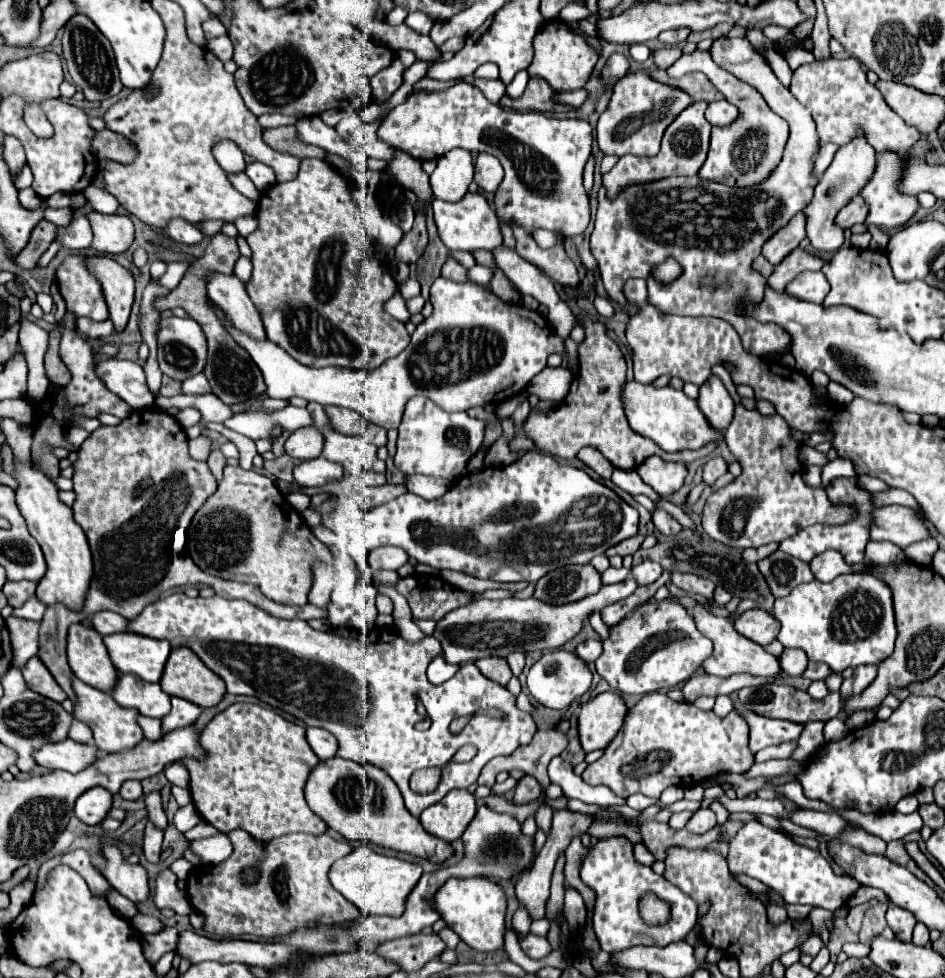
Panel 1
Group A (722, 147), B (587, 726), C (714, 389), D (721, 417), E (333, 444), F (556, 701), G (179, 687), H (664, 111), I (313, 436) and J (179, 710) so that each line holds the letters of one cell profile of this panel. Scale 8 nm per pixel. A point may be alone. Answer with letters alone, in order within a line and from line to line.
A
B
C D
E
F
G
H
I
J

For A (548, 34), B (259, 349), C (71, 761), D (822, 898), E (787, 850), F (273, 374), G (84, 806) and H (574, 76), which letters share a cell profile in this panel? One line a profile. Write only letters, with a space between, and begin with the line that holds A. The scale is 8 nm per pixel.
A H
B F
C
D E
G

